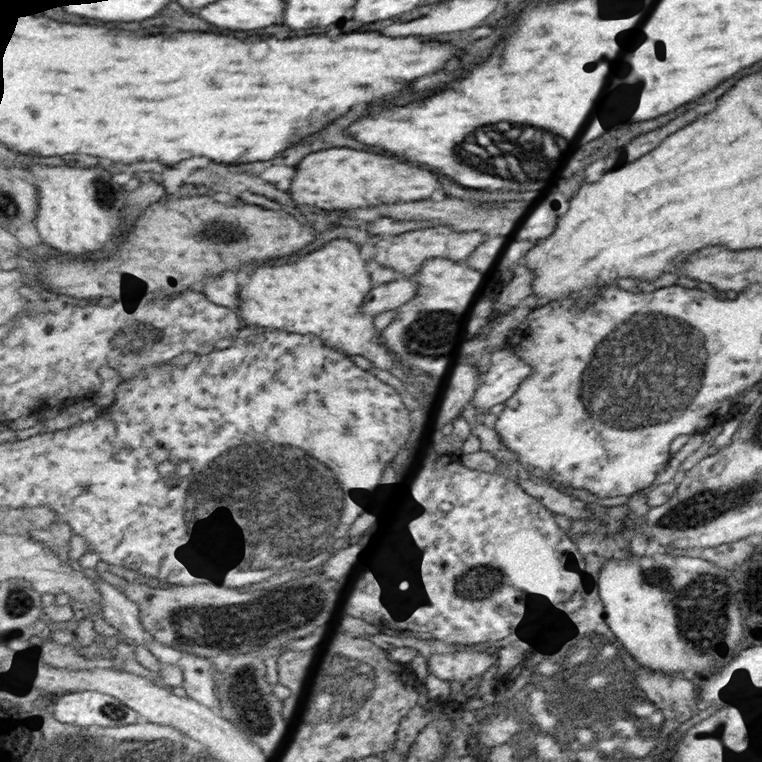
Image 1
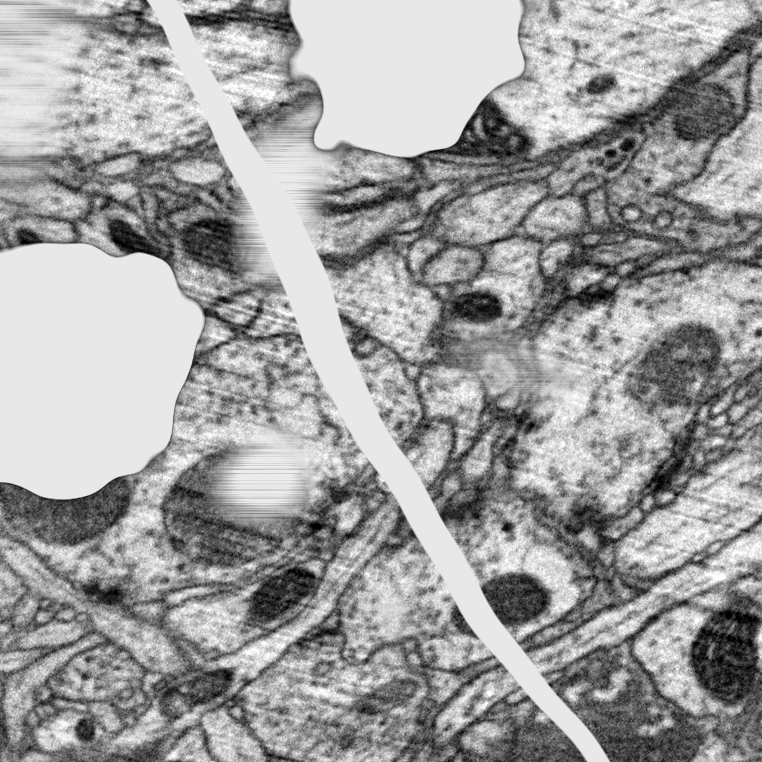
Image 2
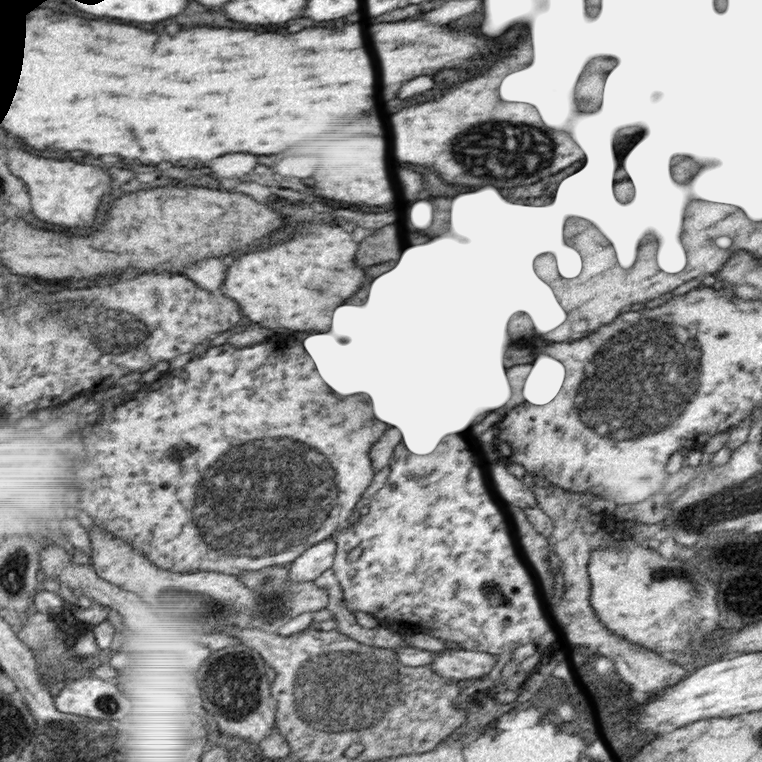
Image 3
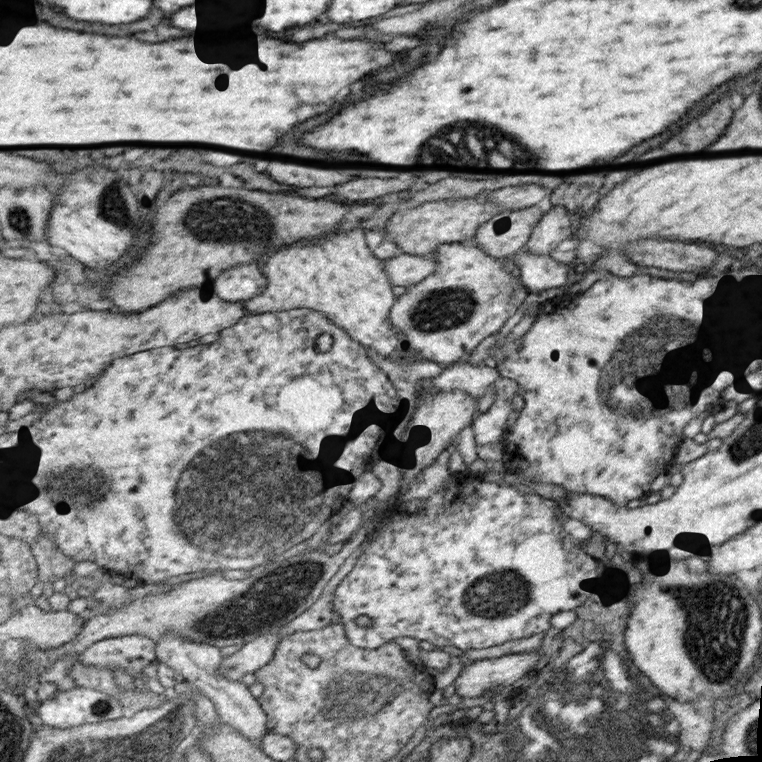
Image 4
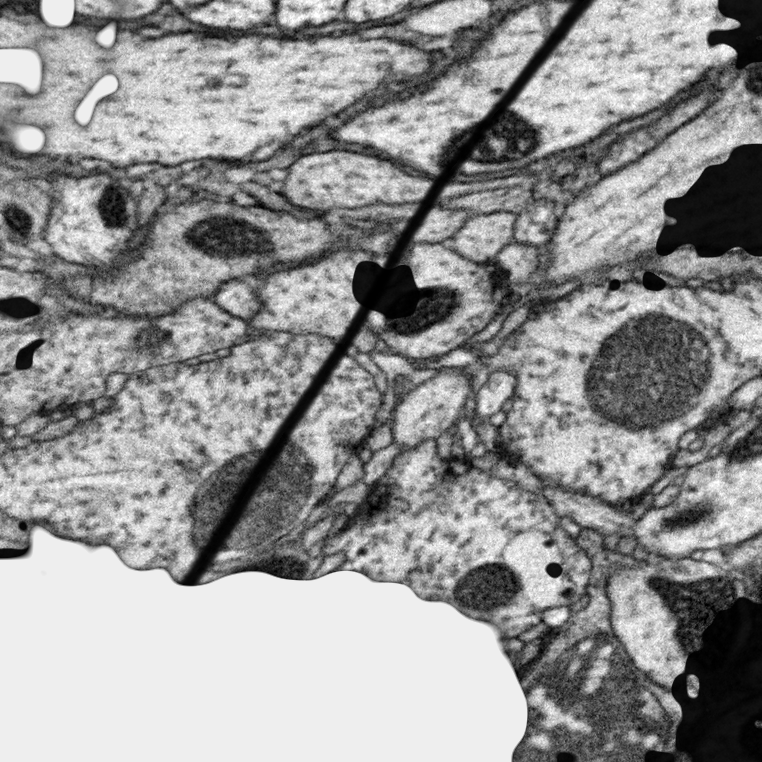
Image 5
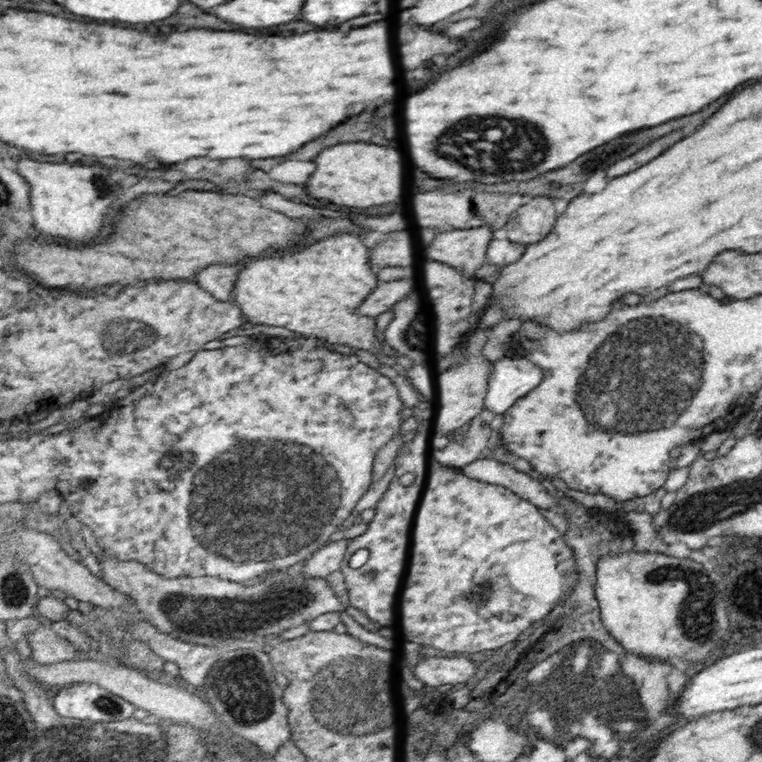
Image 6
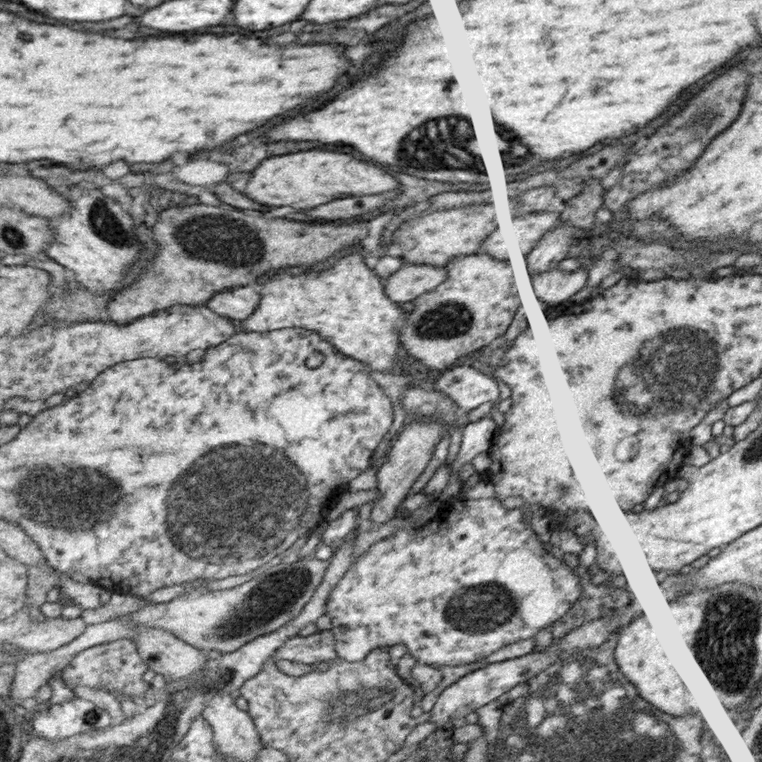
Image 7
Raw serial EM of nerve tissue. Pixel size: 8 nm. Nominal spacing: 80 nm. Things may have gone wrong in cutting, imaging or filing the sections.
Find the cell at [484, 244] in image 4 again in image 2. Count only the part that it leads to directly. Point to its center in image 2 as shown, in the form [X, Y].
[553, 218]

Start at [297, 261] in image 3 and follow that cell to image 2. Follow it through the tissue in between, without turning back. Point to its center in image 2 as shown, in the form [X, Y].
[379, 294]

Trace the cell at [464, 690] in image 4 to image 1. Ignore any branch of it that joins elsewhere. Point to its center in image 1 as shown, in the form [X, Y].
[461, 666]

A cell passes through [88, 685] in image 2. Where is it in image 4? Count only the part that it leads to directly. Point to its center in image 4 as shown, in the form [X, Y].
[135, 653]

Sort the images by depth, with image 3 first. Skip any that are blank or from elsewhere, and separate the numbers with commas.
3, 6, 1, 5, 4, 7, 2

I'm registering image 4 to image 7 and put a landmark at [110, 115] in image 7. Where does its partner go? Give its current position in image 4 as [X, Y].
[130, 119]

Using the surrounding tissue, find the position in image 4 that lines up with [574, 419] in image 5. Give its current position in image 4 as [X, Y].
[582, 418]

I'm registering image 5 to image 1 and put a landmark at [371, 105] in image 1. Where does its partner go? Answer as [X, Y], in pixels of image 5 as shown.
[370, 106]

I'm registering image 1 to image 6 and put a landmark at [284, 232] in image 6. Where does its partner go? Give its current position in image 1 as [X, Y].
[276, 235]

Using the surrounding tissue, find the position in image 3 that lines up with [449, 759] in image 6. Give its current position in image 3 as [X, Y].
[479, 755]

